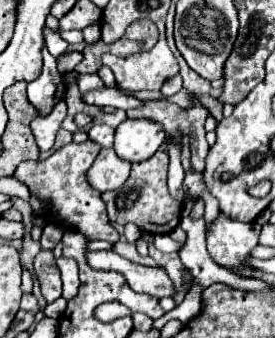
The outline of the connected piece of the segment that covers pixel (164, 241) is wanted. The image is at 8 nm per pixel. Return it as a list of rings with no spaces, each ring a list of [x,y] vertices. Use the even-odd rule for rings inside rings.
[[[168,234],[155,235],[153,243],[158,250],[164,253],[178,252],[179,249],[184,245],[179,241],[174,241],[171,239]]]

